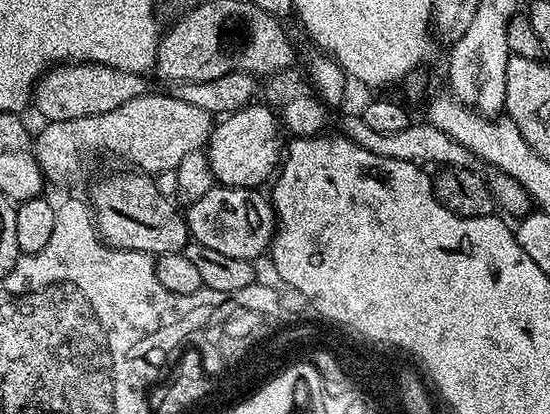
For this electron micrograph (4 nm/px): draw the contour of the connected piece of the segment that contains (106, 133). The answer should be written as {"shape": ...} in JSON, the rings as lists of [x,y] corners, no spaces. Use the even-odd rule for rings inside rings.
{"shape":[[[146,93],[102,115],[54,119],[44,126],[33,139],[33,155],[41,174],[52,184],[71,182],[80,171],[88,169],[93,155],[105,150],[114,151],[119,158],[129,162],[126,164],[142,173],[172,173],[187,153],[200,151],[206,146],[215,119],[199,109],[199,105],[187,105],[187,101],[176,99],[172,93]]]}

